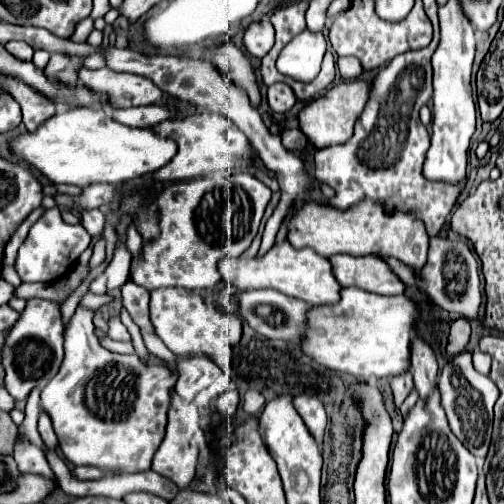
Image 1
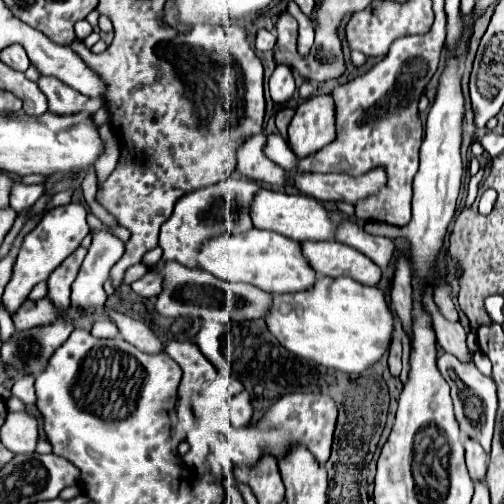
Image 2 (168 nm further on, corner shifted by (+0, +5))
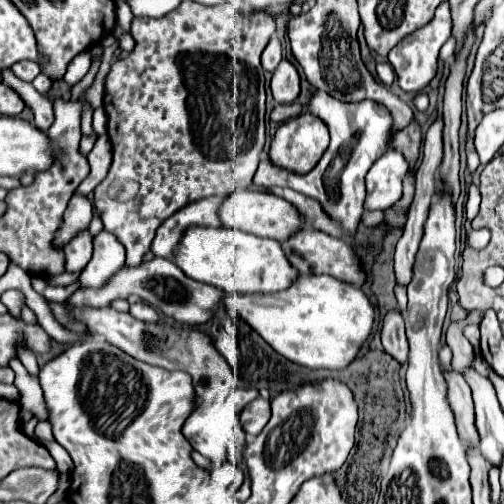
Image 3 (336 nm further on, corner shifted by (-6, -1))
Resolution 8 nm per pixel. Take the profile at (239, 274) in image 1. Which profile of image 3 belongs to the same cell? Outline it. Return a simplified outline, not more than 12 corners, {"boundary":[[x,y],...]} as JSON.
{"boundary":[[190,228],[174,258],[228,294],[290,288],[282,244],[230,228]]}

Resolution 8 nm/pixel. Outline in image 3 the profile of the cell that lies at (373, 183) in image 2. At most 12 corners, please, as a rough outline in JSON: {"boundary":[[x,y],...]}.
{"boundary":[[392,150],[368,172],[364,210],[402,196],[404,158]]}

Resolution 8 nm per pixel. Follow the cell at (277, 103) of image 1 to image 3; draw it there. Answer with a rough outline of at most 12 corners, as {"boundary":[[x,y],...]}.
{"boundary":[[288,60],[274,70],[270,88],[278,104],[292,104],[300,78]]}

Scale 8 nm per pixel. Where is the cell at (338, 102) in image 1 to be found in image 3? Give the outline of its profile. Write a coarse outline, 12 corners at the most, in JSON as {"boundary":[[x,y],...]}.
{"boundary":[[302,112],[276,130],[270,158],[304,174],[328,144],[328,126]]}

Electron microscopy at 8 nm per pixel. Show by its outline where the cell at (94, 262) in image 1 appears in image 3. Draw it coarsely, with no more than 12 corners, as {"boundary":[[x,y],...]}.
{"boundary":[[84,230],[66,246],[64,270],[76,274],[92,258],[92,236]]}

